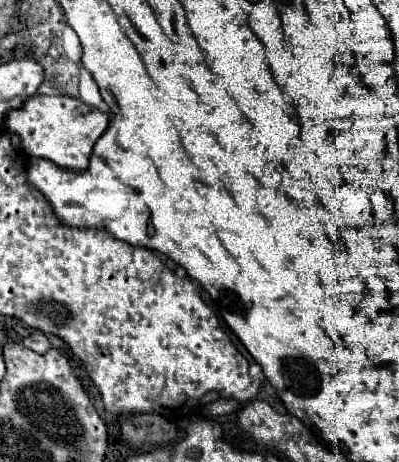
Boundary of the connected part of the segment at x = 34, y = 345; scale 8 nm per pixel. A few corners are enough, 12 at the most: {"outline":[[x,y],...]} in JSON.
{"outline":[[33,332],[21,344],[37,354],[51,348],[43,332]]}

